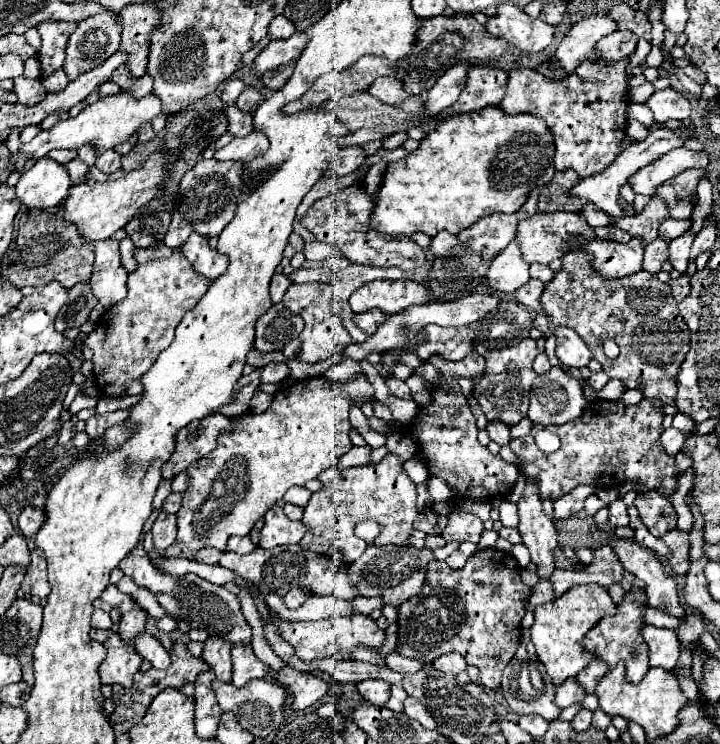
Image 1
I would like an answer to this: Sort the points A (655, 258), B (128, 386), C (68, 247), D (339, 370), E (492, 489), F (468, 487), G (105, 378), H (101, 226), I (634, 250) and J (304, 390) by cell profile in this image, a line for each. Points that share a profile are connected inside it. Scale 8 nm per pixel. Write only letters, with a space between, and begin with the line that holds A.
A
B G
C
D
E F
H
I
J

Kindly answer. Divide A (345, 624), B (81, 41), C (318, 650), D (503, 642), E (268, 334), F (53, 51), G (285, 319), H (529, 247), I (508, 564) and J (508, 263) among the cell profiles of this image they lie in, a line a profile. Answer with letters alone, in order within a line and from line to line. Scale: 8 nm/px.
A C
B
D I
E G
F
H
J

